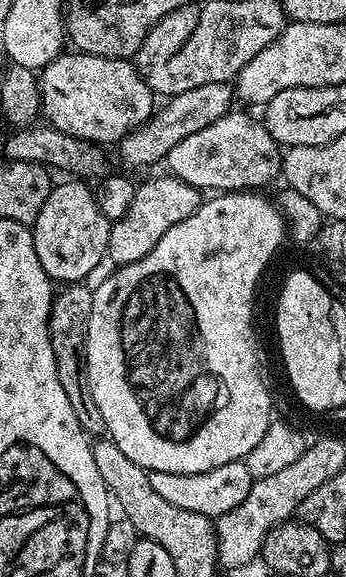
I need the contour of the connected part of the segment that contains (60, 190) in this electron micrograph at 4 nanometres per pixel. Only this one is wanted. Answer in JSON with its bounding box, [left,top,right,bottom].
[31,179,112,282]

